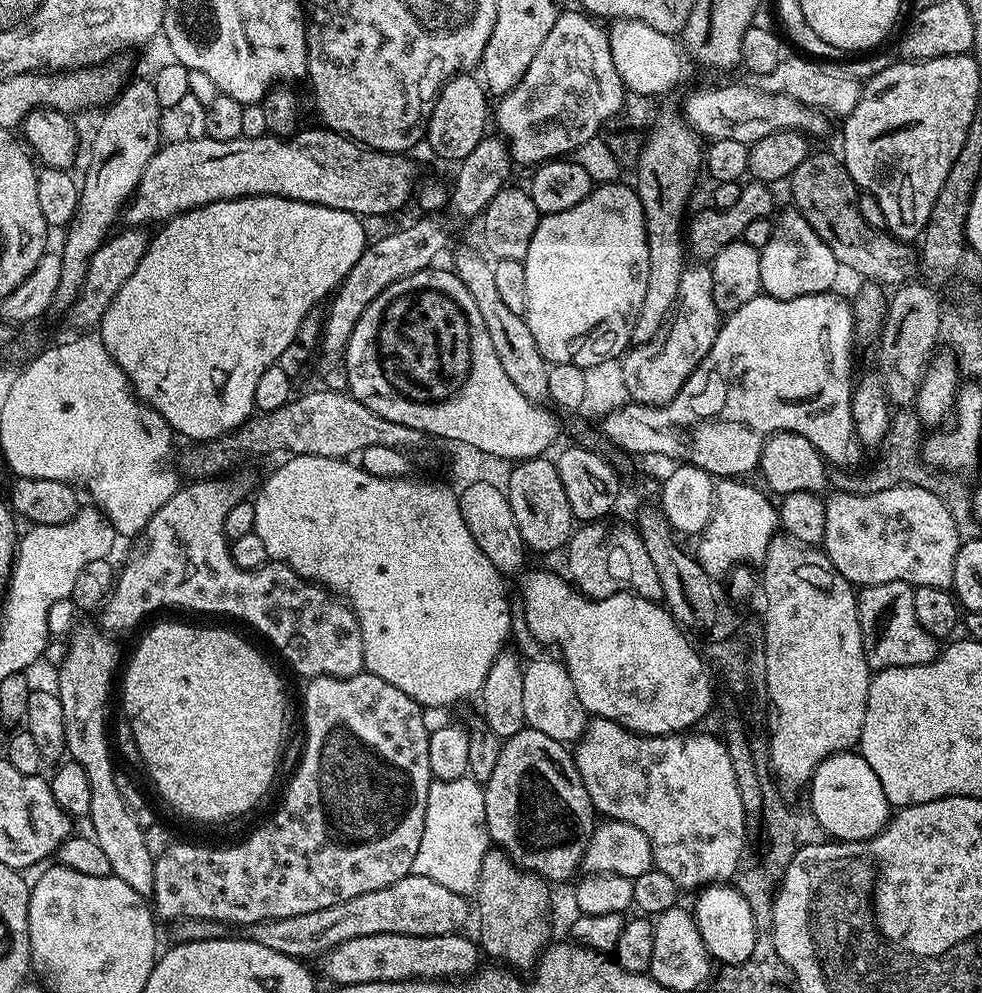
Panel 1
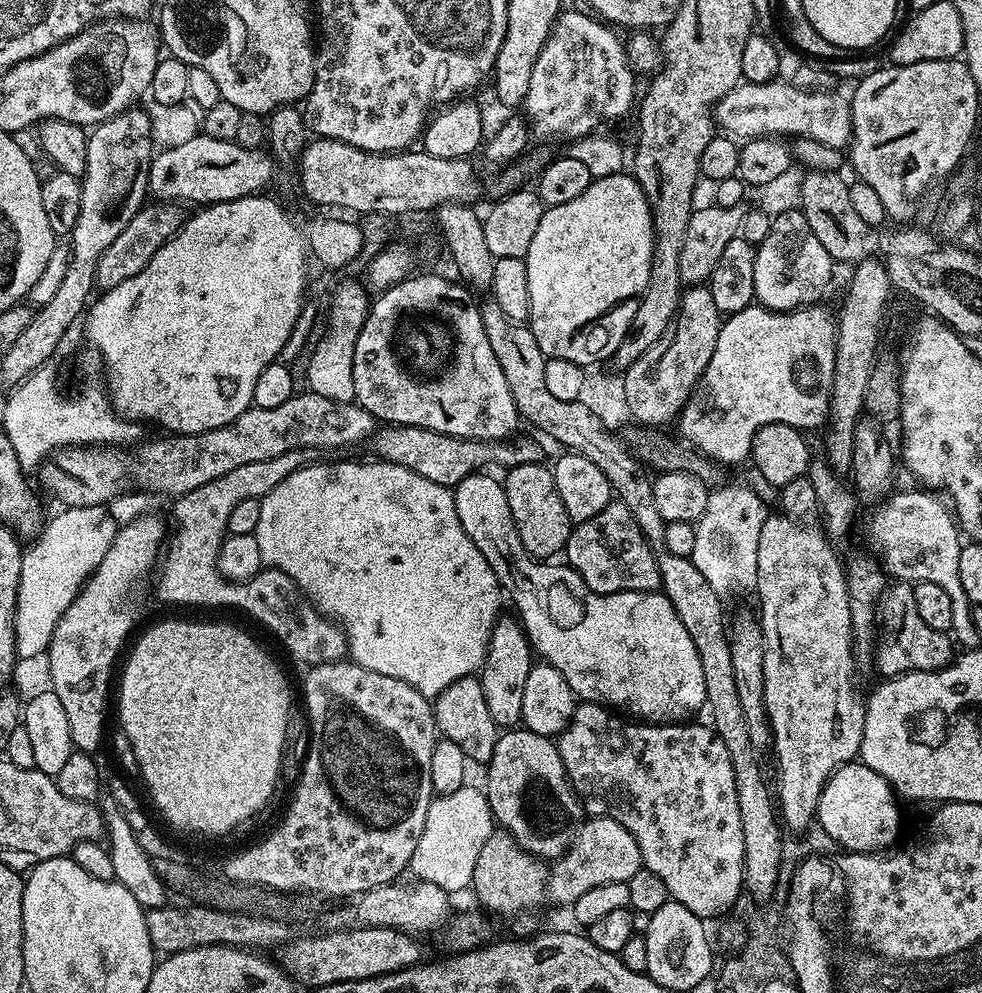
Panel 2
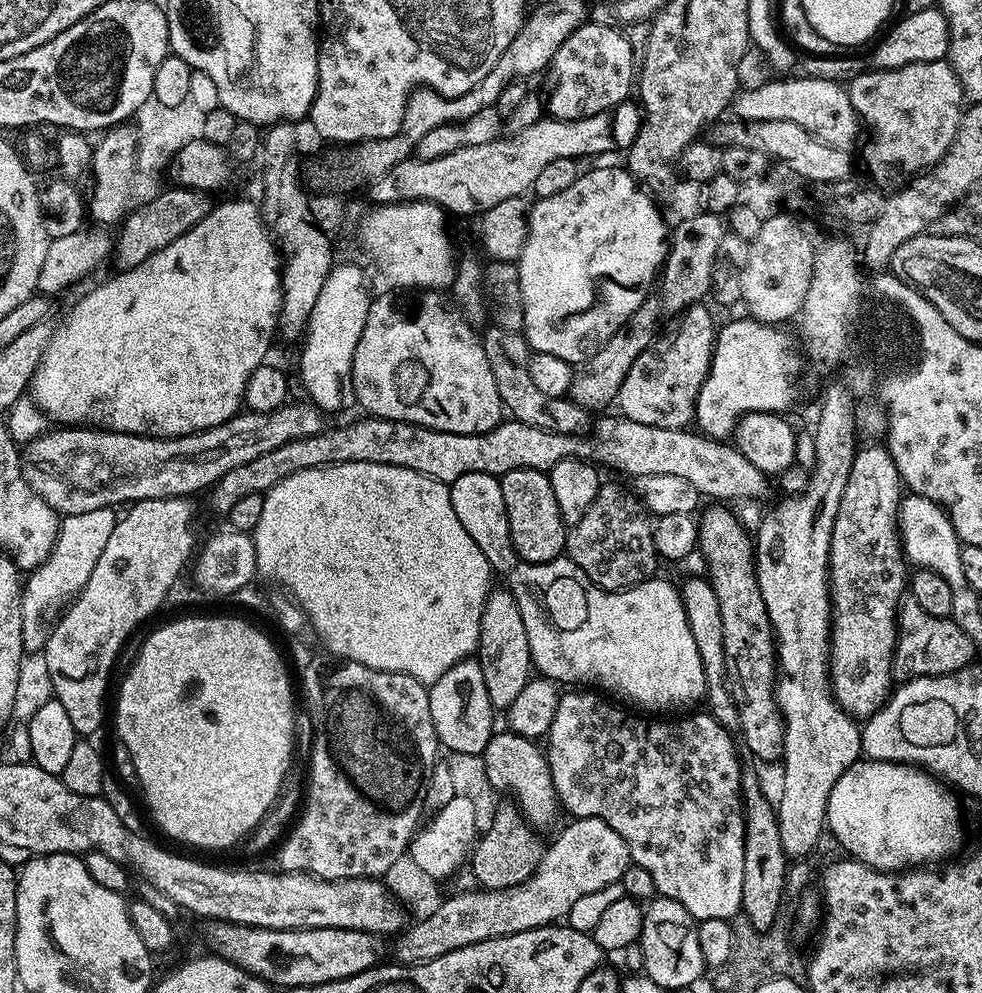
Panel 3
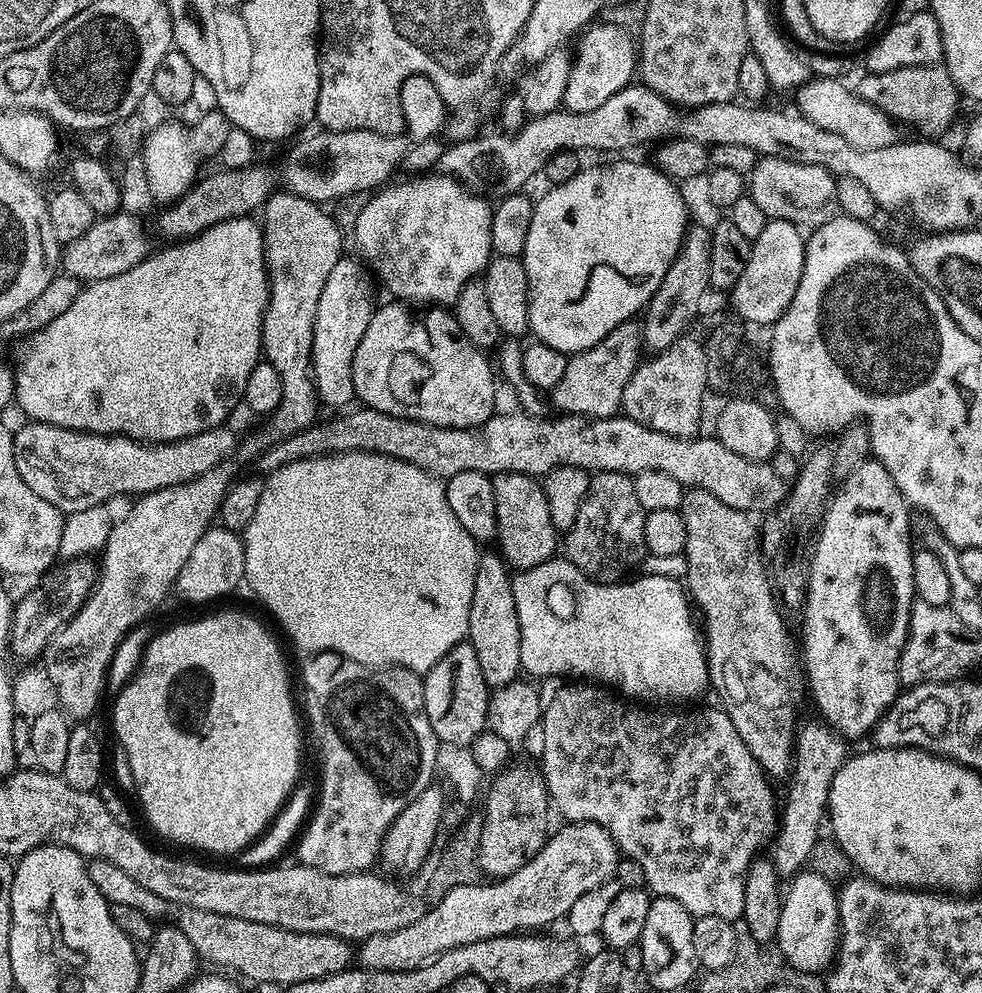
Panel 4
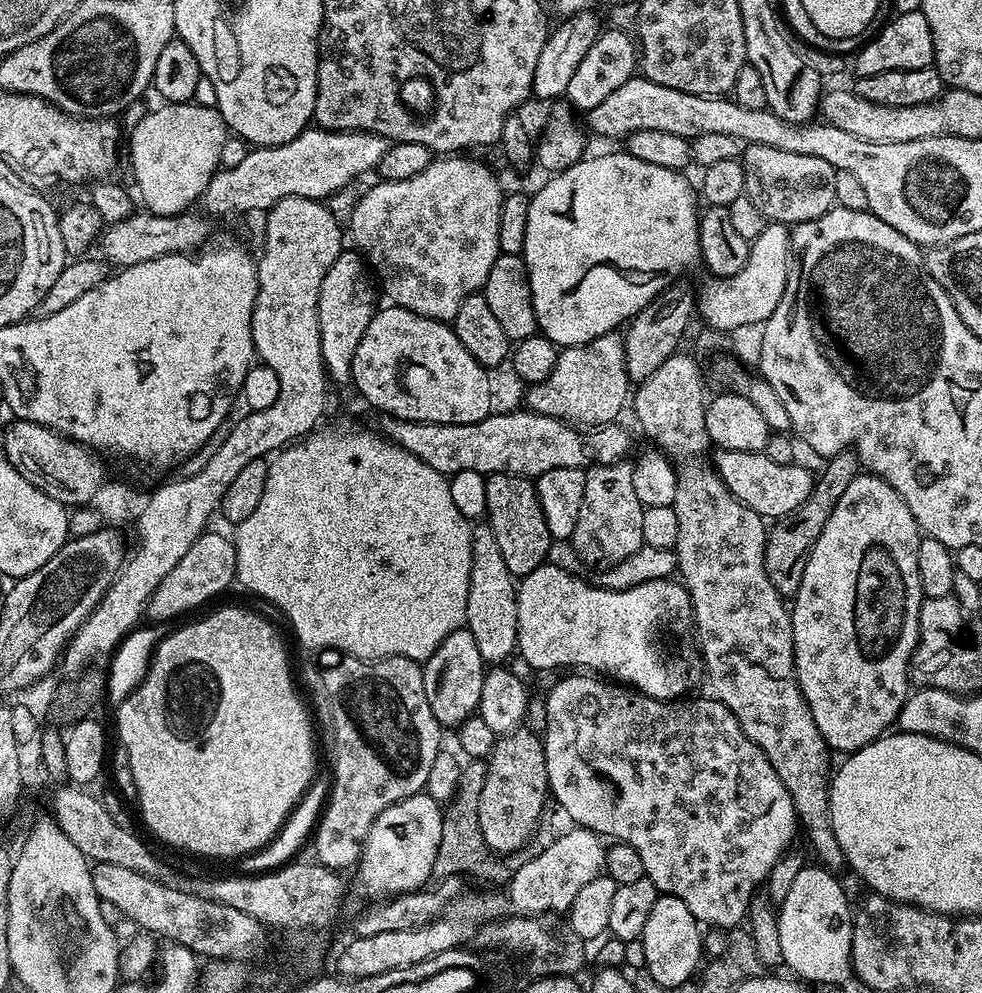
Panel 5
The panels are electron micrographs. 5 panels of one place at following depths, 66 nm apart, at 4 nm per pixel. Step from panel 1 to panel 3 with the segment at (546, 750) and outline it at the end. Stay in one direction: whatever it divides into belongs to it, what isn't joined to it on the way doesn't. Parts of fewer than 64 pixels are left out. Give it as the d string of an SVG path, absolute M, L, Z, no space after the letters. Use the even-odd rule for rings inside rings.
M511 730L493 731L490 742L486 742L483 759L490 786L497 793L505 792L524 816L524 820L537 833L551 833L557 827L556 819L562 816L560 799L550 778L550 766L543 747L535 739L519 736Z

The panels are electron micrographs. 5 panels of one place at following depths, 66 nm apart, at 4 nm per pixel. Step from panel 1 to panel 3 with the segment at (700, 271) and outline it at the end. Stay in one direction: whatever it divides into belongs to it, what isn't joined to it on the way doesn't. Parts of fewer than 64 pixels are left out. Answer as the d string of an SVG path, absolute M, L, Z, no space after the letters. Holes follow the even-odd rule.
M703 303L692 304L684 309L679 317L680 325L676 328L676 337L668 344L668 349L661 356L645 354L638 357L634 366L630 366L630 374L620 387L620 393L615 398L615 403L620 404L619 415L630 418L634 422L642 422L642 426L662 426L663 428L687 429L696 419L696 403L704 379L712 365L712 352L716 349L716 333L718 323L712 317L712 312L704 308Z

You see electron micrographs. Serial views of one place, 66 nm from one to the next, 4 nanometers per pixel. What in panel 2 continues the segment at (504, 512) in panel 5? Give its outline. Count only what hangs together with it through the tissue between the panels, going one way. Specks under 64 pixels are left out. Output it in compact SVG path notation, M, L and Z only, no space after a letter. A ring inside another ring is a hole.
M547 463L523 464L507 469L503 473L502 483L506 490L506 502L510 506L510 514L514 518L514 526L518 526L518 538L522 538L522 548L529 556L547 561L565 551L568 546L568 535L573 525L566 514L566 506L562 506L562 498L558 495L558 486L554 486L554 474Z

